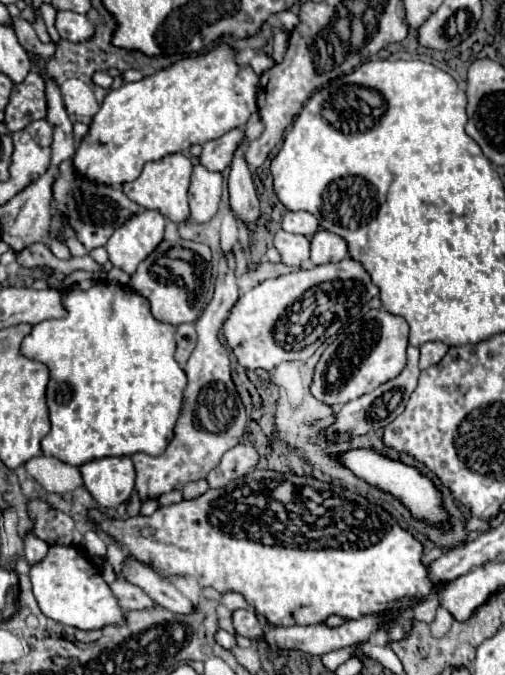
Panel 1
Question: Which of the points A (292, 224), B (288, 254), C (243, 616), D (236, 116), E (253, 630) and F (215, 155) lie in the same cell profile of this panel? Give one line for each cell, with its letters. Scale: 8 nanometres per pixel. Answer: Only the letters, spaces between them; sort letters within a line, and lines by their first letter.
A
B
C E
D
F

